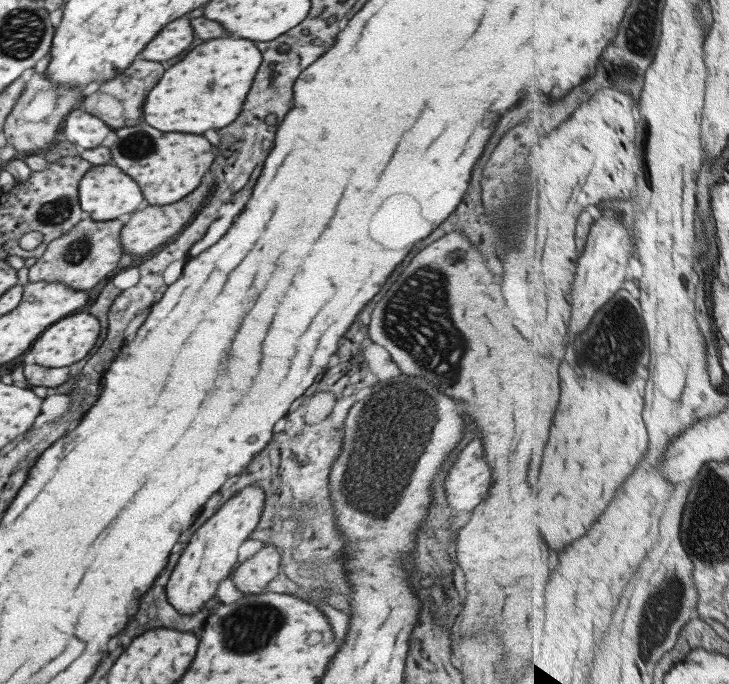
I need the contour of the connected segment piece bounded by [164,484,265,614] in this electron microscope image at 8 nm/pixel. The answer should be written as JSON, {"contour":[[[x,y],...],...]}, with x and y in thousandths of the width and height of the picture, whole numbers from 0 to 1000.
{"contour":[[[342,708],[317,725],[259,788],[258,798],[235,836],[226,857],[229,879],[247,898],[266,898],[296,870],[303,848],[326,826],[326,801],[344,787],[357,763],[364,722],[353,708]]]}

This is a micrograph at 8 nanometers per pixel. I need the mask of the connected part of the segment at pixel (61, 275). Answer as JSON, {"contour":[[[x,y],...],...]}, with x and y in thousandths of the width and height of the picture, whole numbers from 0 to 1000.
{"contour":[[[163,320],[111,322],[91,342],[66,355],[58,374],[40,392],[40,412],[80,411],[100,423],[123,425],[140,406],[160,392],[169,371],[165,351],[169,329]]]}

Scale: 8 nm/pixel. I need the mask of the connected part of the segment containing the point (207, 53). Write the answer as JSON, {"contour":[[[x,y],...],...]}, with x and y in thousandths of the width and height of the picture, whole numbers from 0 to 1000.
{"contour":[[[294,56],[280,61],[233,96],[206,132],[198,152],[198,175],[219,193],[277,196],[288,187],[307,187],[329,167],[357,91],[359,79],[343,58]]]}

